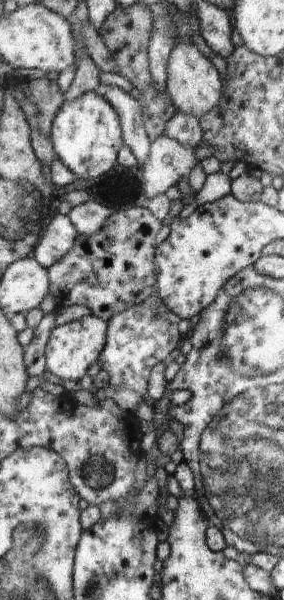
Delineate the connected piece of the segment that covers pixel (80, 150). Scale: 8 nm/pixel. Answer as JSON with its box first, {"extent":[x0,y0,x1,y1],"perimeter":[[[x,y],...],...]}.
{"extent":[50,91,123,179],"perimeter":[[[100,91],[87,92],[61,104],[50,131],[54,153],[81,179],[95,179],[109,173],[123,147],[122,122],[116,109]]]}

